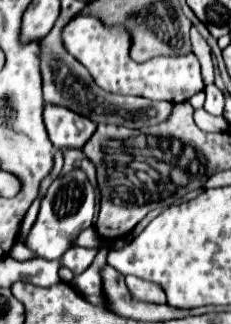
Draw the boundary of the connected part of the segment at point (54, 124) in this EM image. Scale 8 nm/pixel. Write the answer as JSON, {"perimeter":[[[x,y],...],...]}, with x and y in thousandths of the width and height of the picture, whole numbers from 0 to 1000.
{"perimeter":[[[199,318],[182,361],[208,423],[251,460],[355,460],[416,398],[416,380],[260,324]]]}

